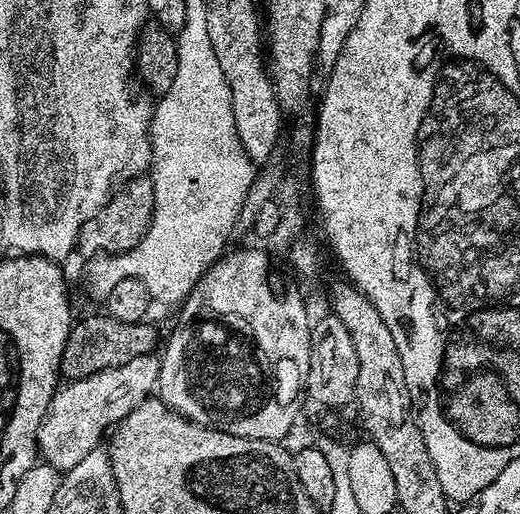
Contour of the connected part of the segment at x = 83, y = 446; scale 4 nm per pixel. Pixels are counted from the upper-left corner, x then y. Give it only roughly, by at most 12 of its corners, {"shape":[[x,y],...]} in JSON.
{"shape":[[157,356],[63,384],[41,460],[76,467],[155,392]]}

